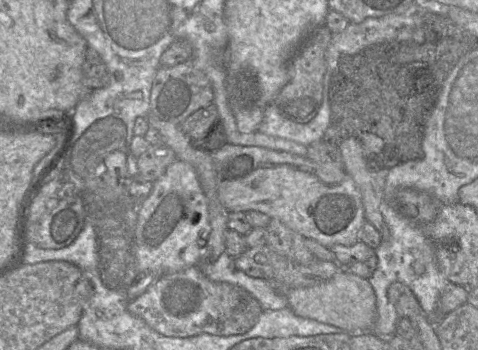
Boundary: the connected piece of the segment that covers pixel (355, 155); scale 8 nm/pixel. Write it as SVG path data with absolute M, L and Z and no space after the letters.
M346 137L339 142L338 148L345 172L352 177L361 193L366 221L375 226L382 240L387 240L390 231L380 210L384 198L386 171L369 167L365 150L357 137Z

